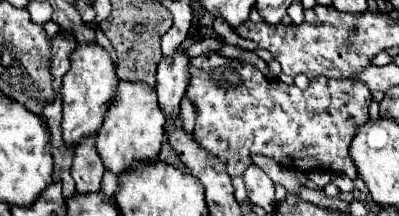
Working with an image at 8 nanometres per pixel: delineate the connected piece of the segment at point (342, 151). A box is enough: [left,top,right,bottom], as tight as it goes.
[187,51,371,177]

